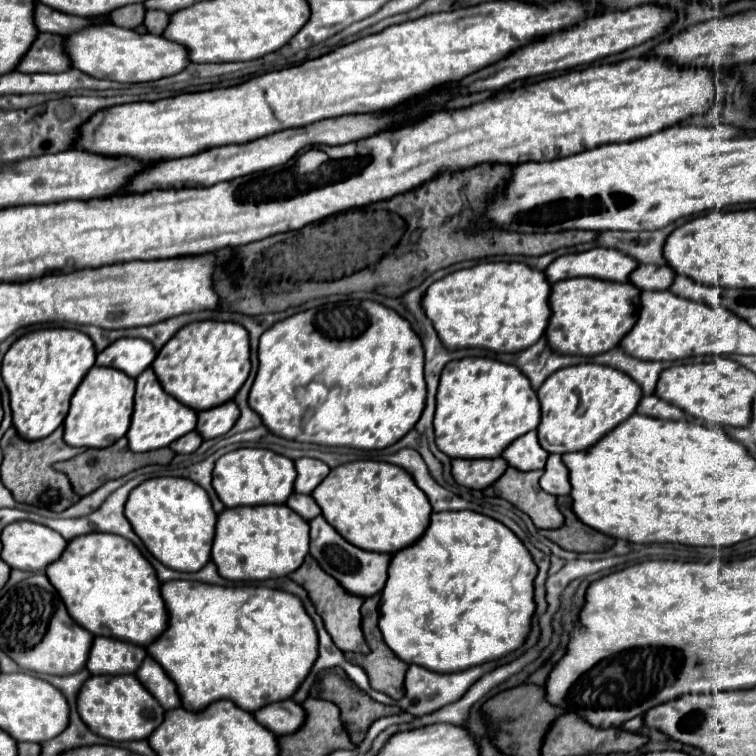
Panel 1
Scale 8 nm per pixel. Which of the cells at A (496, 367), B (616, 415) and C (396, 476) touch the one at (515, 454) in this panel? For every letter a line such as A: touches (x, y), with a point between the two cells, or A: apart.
A: touches (515, 440)
B: touches (541, 445)
C: apart

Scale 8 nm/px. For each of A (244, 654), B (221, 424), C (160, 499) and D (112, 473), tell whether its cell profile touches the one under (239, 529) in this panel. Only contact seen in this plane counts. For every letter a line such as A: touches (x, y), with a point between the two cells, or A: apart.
A: touches (241, 583)
B: apart
C: touches (213, 537)
D: apart

